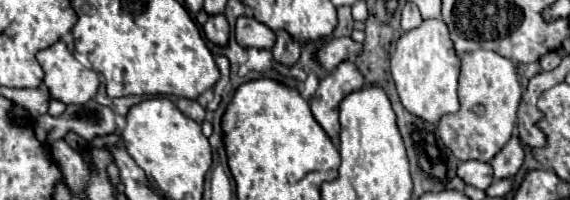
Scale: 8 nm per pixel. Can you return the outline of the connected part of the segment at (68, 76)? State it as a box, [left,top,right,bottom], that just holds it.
[37,41,99,103]

